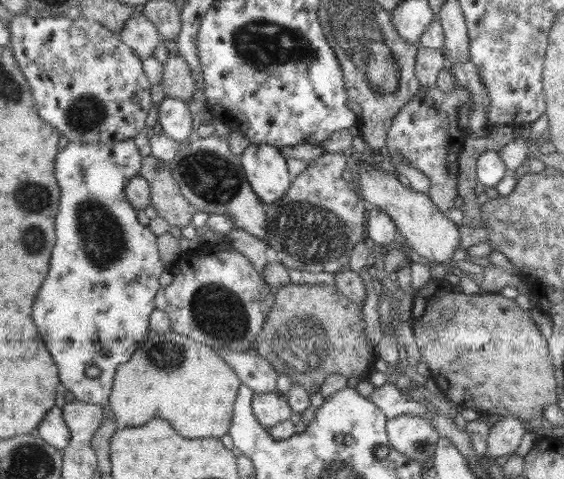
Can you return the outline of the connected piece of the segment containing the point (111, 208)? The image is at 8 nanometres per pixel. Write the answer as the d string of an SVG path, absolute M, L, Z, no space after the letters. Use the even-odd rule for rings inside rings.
M121 140L120 142L112 142L106 144L104 142L96 144L69 142L61 151L57 152L55 158L54 176L56 177L58 186L60 187L58 214L56 214L56 246L52 248L52 258L50 258L50 268L48 268L48 276L44 280L44 286L40 288L34 306L32 306L32 320L40 332L40 338L44 340L52 360L58 366L58 374L60 374L60 382L74 394L75 398L90 404L101 404L102 407L109 404L109 396L113 387L116 368L124 362L130 360L134 351L139 347L139 344L144 340L144 337L149 331L149 316L156 309L155 298L156 292L162 286L160 284L160 276L166 270L167 265L161 261L159 256L159 248L157 247L156 236L152 233L149 226L144 226L136 217L137 210L128 202L125 197L124 187L126 183L133 177L139 174L141 169L140 151L136 147L133 140ZM97 366L100 369L98 378L88 378L86 376L86 368Z

